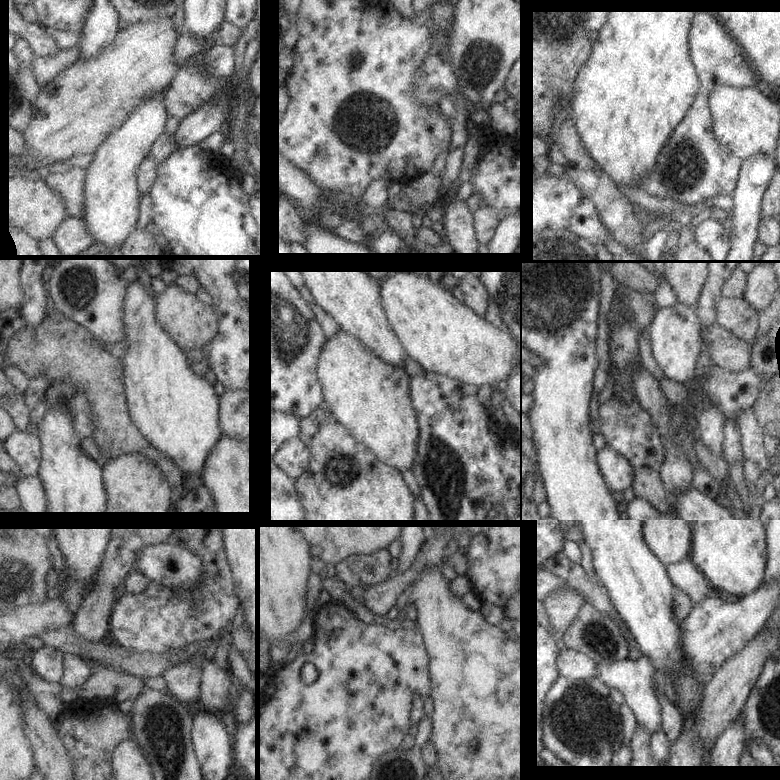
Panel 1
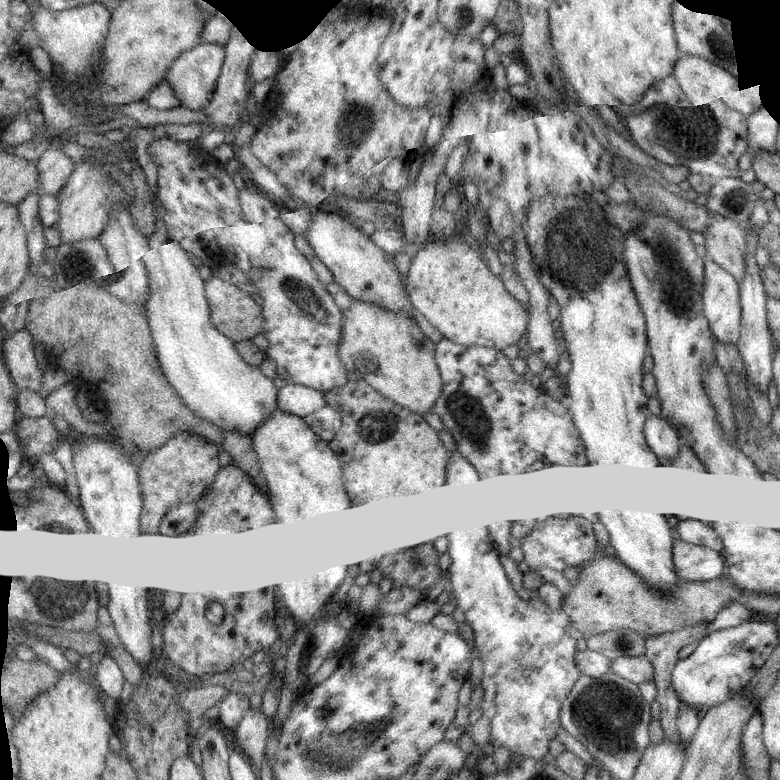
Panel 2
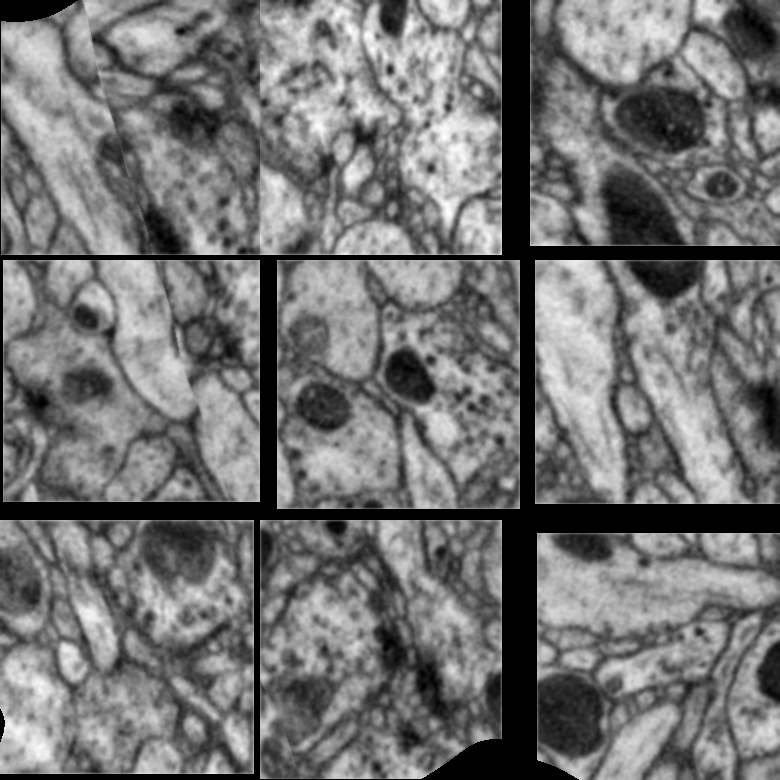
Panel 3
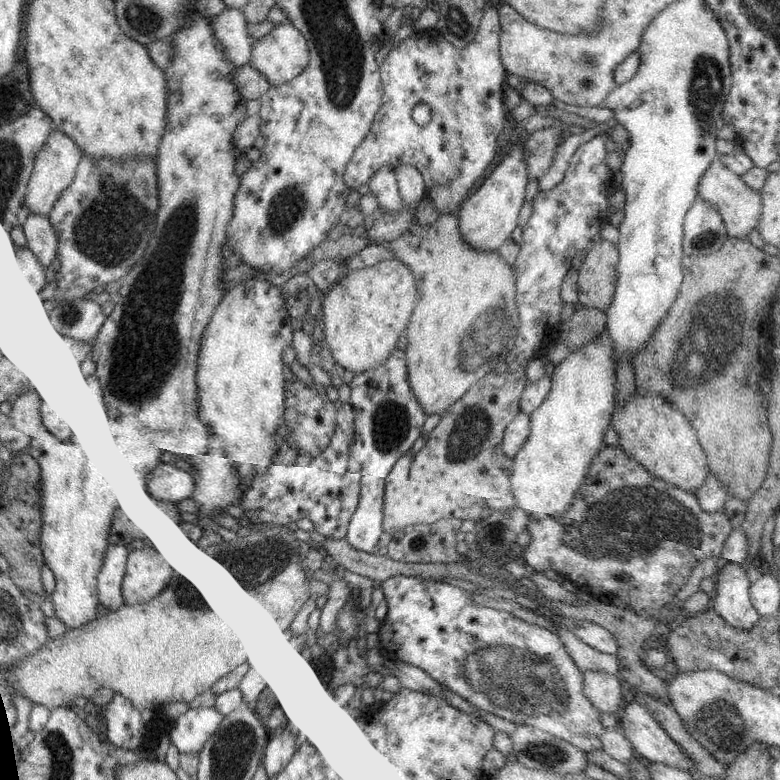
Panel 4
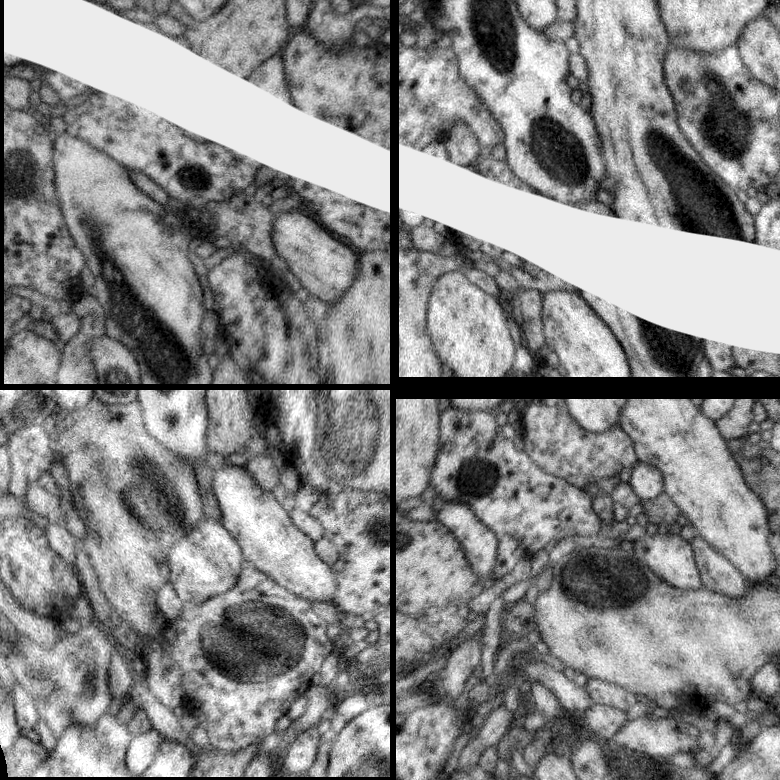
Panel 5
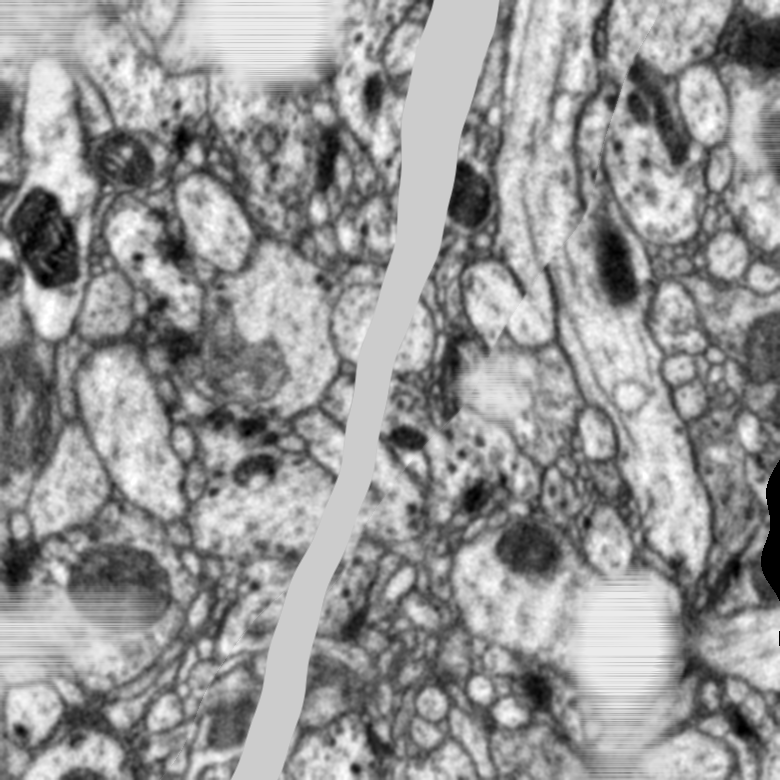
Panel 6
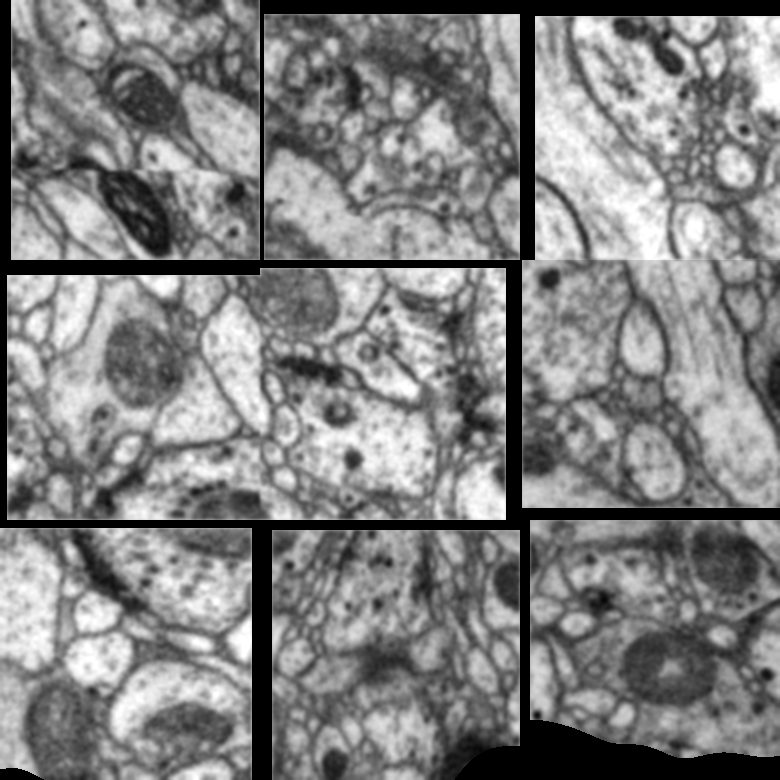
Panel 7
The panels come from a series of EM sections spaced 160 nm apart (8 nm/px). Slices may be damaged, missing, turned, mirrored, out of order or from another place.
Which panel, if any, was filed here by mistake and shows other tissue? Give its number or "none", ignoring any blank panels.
none

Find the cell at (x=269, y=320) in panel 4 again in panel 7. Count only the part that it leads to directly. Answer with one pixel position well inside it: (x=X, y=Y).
(x=540, y=224)

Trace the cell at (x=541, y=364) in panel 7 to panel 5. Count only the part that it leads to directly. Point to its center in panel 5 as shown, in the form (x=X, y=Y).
(x=561, y=446)

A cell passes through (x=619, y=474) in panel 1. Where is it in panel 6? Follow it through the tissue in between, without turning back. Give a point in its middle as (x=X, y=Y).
(x=596, y=432)

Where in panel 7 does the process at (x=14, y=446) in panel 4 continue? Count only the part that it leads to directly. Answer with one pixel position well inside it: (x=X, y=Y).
(x=746, y=305)

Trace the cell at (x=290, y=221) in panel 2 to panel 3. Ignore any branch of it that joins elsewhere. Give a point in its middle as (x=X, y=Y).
(x=232, y=140)

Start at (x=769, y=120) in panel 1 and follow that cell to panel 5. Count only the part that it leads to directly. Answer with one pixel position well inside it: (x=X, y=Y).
(x=761, y=48)

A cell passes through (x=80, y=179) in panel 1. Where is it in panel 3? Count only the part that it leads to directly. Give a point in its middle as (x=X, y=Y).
(x=43, y=217)

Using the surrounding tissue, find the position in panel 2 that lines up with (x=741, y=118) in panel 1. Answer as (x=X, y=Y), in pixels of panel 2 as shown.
(x=719, y=90)

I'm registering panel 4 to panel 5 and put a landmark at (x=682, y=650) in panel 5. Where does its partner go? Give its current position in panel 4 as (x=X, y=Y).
(x=167, y=656)

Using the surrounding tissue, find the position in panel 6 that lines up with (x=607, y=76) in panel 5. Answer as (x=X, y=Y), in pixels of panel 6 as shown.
(x=527, y=125)

